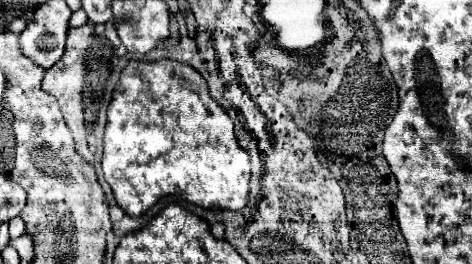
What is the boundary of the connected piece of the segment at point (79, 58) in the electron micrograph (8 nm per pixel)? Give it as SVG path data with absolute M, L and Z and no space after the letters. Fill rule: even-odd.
M84 24L84 26L78 26L78 28L70 28L68 32L68 44L66 44L66 50L64 50L64 56L56 62L56 66L52 66L44 78L42 78L42 90L48 92L48 94L54 94L58 104L60 104L60 110L62 110L62 116L64 116L64 122L66 126L72 130L74 134L74 140L76 140L76 150L80 156L84 156L88 162L94 162L92 160L92 154L88 152L88 146L86 146L86 130L84 130L84 108L82 108L82 88L84 88L84 68L86 68L86 56L88 56L88 50L92 48L94 44L94 24Z

